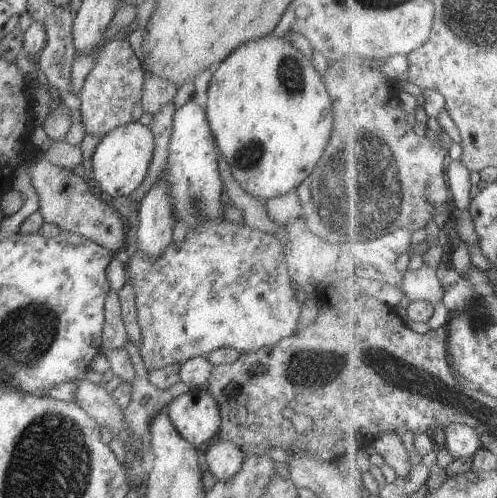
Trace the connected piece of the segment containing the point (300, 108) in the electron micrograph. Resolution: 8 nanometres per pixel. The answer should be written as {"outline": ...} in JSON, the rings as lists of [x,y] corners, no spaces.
{"outline":[[[269,33],[236,46],[212,73],[203,101],[212,137],[235,181],[259,201],[297,187],[318,164],[330,140],[332,108],[320,65],[307,59],[292,41]]]}

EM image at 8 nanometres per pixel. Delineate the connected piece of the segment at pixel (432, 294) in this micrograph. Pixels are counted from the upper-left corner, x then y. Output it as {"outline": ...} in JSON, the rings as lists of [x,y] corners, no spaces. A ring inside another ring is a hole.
{"outline":[[[427,264],[421,268],[403,272],[401,290],[410,301],[423,299],[437,304],[444,300],[444,288],[438,277],[438,269]]]}

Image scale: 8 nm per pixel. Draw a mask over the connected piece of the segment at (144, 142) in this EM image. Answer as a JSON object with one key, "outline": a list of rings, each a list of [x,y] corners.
{"outline":[[[138,121],[127,123],[110,130],[92,154],[93,172],[92,182],[102,197],[125,196],[132,193],[146,177],[149,161],[152,157],[154,138],[148,126],[141,125]]]}

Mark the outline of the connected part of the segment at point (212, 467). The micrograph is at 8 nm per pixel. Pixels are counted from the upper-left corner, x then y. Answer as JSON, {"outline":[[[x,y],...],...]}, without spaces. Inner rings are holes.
{"outline":[[[216,441],[204,451],[208,470],[215,480],[227,480],[238,472],[245,459],[244,454],[229,441]]]}

